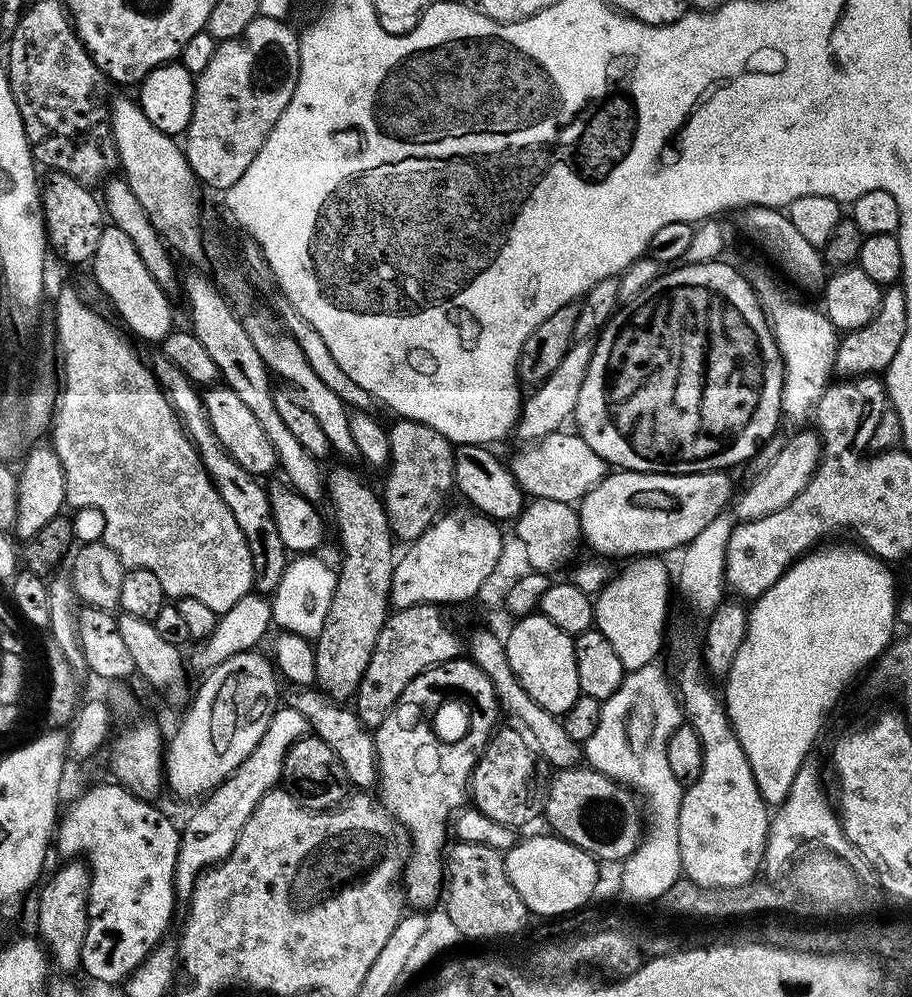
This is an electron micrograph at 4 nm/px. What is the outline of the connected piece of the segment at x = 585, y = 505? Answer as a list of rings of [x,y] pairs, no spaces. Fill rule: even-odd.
[[[616,470],[613,471],[611,474],[605,475],[603,480],[600,480],[598,486],[594,486],[593,488],[591,488],[591,490],[588,491],[588,493],[585,494],[584,499],[579,501],[578,504],[578,513],[580,515],[580,526],[581,526],[581,530],[583,532],[583,543],[585,545],[589,544],[590,547],[593,548],[594,551],[597,552],[598,555],[597,557],[600,558],[608,558],[608,557],[604,557],[604,556],[626,556],[625,558],[635,558],[635,557],[646,557],[646,556],[651,556],[653,554],[665,554],[664,552],[672,552],[675,550],[680,550],[683,549],[684,545],[690,543],[694,538],[698,538],[698,534],[702,534],[702,530],[706,530],[706,526],[710,526],[710,522],[714,522],[714,518],[718,518],[719,516],[721,516],[721,514],[725,511],[724,508],[729,505],[731,505],[733,503],[734,500],[734,492],[732,494],[732,480],[729,475],[729,473],[727,471],[722,471],[722,472],[699,472],[698,474],[682,474],[681,476],[671,476],[670,474],[662,474],[661,472],[626,472],[623,470]]]

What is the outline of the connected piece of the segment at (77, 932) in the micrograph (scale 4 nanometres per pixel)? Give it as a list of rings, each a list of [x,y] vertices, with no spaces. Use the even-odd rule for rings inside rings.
[[[68,858],[63,863],[52,877],[49,875],[39,885],[40,897],[36,900],[35,931],[53,965],[61,973],[72,974],[68,972],[74,971],[75,968],[77,971],[81,967],[80,959],[88,929],[88,895],[92,885],[92,869],[80,858]]]

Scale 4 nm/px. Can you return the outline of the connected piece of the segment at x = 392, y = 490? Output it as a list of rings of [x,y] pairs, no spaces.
[[[400,418],[395,422],[396,425],[388,428],[392,458],[386,469],[388,477],[384,480],[382,499],[393,537],[397,541],[411,542],[417,540],[441,515],[440,507],[448,491],[451,493],[454,488],[456,457],[452,441],[438,434],[438,430],[417,420]]]

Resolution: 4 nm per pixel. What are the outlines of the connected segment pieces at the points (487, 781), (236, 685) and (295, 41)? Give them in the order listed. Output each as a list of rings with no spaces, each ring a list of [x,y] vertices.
[[[499,727],[481,752],[470,781],[470,796],[476,809],[503,825],[515,828],[537,820],[544,809],[546,778],[536,764],[536,754],[527,737],[517,728]]]
[[[251,650],[232,655],[226,662],[211,669],[197,692],[195,689],[187,709],[189,712],[181,720],[165,749],[165,783],[176,795],[182,798],[198,798],[212,791],[232,774],[244,761],[246,754],[254,750],[254,746],[258,746],[258,738],[262,738],[266,726],[270,726],[270,718],[278,707],[278,676],[274,671],[273,661],[267,655],[259,656],[258,653],[259,651]]]
[[[257,16],[238,34],[238,38],[219,41],[214,58],[210,58],[210,66],[206,66],[206,70],[195,77],[196,97],[192,121],[188,123],[187,132],[183,133],[182,147],[184,157],[188,159],[188,165],[201,185],[209,184],[219,190],[234,186],[234,182],[242,178],[246,166],[254,162],[265,138],[286,110],[290,98],[294,98],[300,73],[300,36],[292,33],[288,24],[284,20]]]

